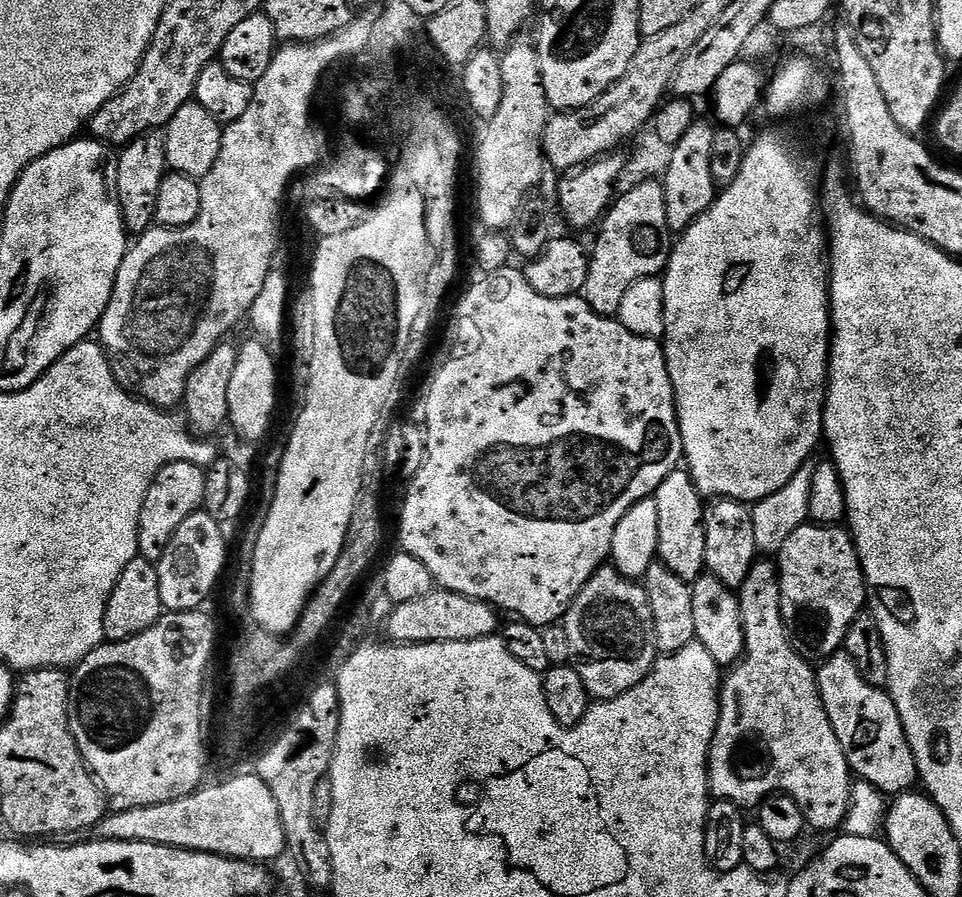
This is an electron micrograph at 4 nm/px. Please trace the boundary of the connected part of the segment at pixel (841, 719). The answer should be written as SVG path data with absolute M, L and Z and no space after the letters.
M841 650L829 656L819 665L816 672L816 685L820 688L820 697L828 715L828 722L834 726L836 740L842 742L844 756L852 767L853 773L863 783L873 784L876 789L889 797L895 798L901 792L910 792L917 787L920 771L916 769L916 759L910 750L910 742L904 733L902 718L894 706L891 696L883 688L875 688L858 674L858 666L854 666L854 658Z

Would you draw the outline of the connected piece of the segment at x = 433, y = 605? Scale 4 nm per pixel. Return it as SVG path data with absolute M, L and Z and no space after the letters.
M433 590L413 600L401 600L389 611L389 641L401 644L425 644L426 642L466 642L497 635L502 628L501 613L484 600L475 600L457 592Z

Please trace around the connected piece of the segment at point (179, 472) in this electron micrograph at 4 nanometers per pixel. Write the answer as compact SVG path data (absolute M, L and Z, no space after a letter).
M170 462L154 478L150 490L146 494L146 502L142 502L142 518L138 518L138 553L148 560L159 562L162 554L166 554L166 546L170 546L170 538L178 534L178 526L190 518L190 514L201 511L204 507L206 494L205 469L198 467L194 462Z

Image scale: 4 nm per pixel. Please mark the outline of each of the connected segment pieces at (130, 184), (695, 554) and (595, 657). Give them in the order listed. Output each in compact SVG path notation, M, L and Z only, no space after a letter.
M163 131L147 132L123 145L116 161L116 193L120 199L124 226L129 233L146 232L156 224L158 189L162 187L162 178L169 171Z
M687 470L671 472L658 486L654 497L658 506L658 550L659 563L666 566L678 578L689 582L705 575L706 526L704 525L705 497L694 486L692 474Z
M615 566L596 569L572 599L562 623L570 634L575 667L593 701L618 698L652 673L658 653L648 595L643 583L628 579Z

